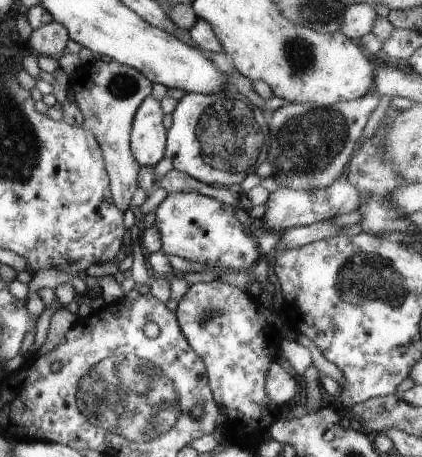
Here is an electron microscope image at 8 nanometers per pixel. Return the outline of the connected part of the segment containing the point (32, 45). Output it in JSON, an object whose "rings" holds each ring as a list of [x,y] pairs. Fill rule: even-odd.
{"rings":[[[53,21],[33,30],[27,42],[28,50],[37,56],[59,59],[59,53],[66,49],[70,38],[67,27],[63,23]]]}

